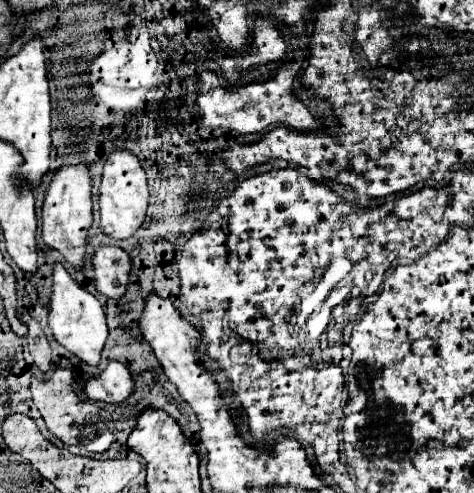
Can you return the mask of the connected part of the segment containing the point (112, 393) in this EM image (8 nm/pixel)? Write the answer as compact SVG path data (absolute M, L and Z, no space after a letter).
M112 361L106 369L84 381L82 391L92 401L106 401L106 403L122 403L134 389L134 381L126 365Z

